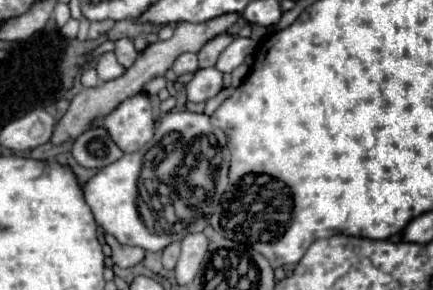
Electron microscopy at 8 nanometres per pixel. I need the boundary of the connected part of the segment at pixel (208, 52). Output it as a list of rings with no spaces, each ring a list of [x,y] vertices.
[[[219,35],[215,37],[213,41],[209,41],[197,55],[199,55],[199,69],[205,69],[205,67],[213,67],[217,63],[217,57],[219,53],[233,41],[231,35]]]

